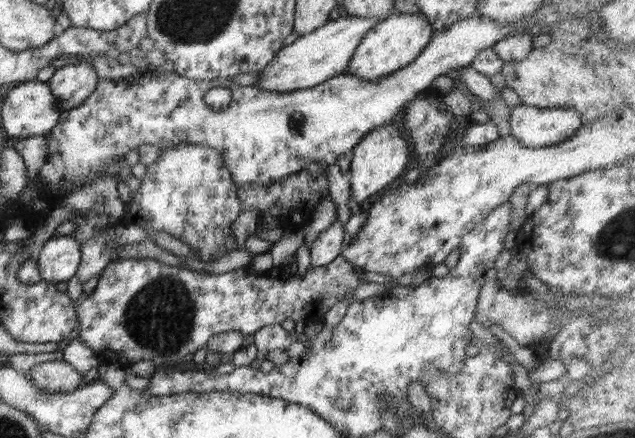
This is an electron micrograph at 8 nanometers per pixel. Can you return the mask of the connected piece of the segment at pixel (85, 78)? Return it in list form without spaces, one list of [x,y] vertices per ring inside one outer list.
[[[86,61],[57,69],[47,82],[61,111],[77,108],[85,103],[99,83],[97,72]]]

